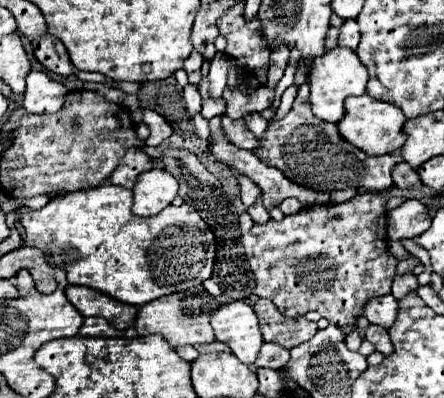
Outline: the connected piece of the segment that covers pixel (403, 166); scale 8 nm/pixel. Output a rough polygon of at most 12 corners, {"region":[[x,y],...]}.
{"region":[[405,161],[393,167],[393,185],[399,189],[419,189],[417,171]]}

